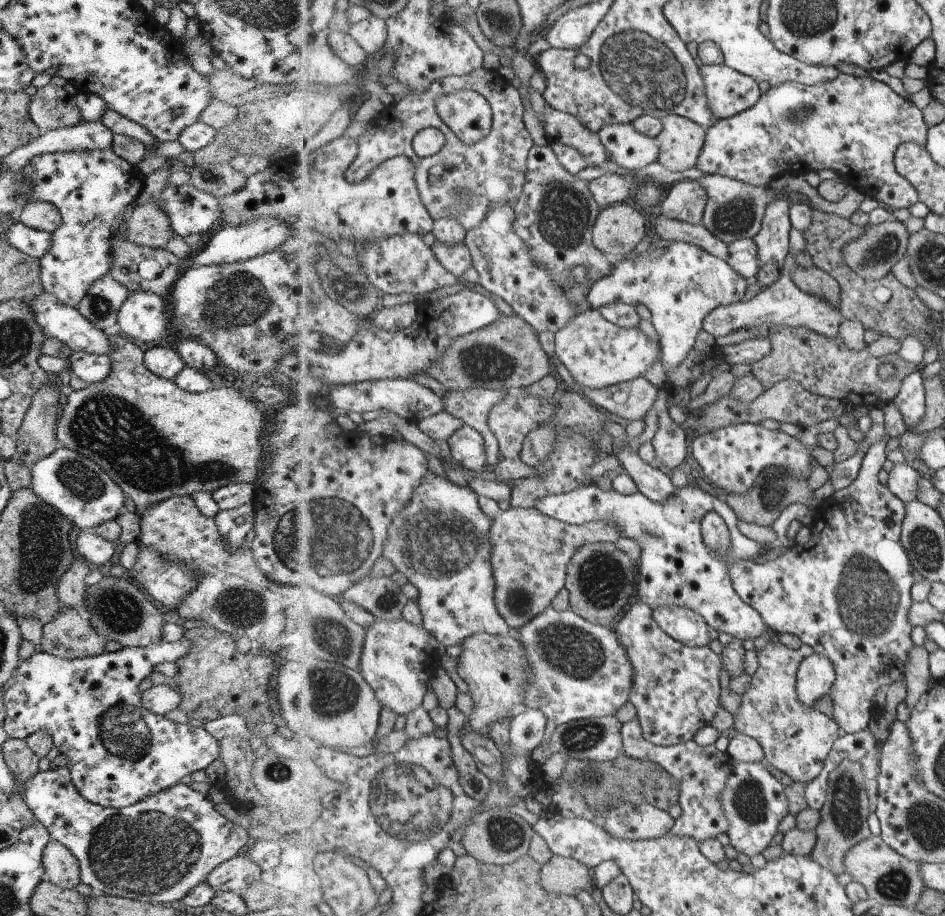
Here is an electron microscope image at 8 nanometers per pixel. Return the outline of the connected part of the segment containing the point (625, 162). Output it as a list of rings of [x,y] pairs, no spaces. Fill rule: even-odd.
[[[633,122],[607,125],[599,136],[607,149],[608,160],[625,170],[641,170],[659,162],[661,146],[656,137],[640,133]]]

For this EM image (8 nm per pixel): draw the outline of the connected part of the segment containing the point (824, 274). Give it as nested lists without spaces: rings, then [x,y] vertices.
[[[818,265],[795,267],[792,270],[792,279],[801,290],[812,295],[819,295],[840,308],[842,288],[839,281]]]

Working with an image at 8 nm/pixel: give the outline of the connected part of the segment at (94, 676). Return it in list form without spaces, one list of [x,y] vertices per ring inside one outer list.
[[[185,638],[179,639],[174,643],[160,642],[158,645],[154,643],[147,645],[146,647],[122,647],[118,651],[112,653],[105,653],[94,657],[83,657],[82,659],[61,659],[59,657],[44,653],[35,652],[29,658],[21,660],[16,669],[15,674],[11,678],[10,683],[3,690],[1,701],[5,709],[4,721],[2,724],[3,730],[8,737],[14,739],[26,739],[31,733],[37,731],[45,731],[51,738],[55,748],[61,753],[65,754],[68,763],[67,767],[70,772],[70,781],[73,783],[75,790],[88,802],[101,805],[102,807],[113,807],[120,809],[127,805],[132,805],[135,801],[141,800],[143,797],[149,796],[153,793],[159,792],[164,788],[169,788],[171,785],[179,782],[183,776],[191,774],[191,772],[197,772],[197,770],[203,770],[206,766],[209,766],[219,755],[219,741],[215,740],[203,727],[187,726],[186,723],[174,723],[169,719],[166,719],[162,715],[156,715],[149,712],[140,701],[139,689],[140,682],[145,677],[149,677],[152,672],[152,666],[162,663],[163,661],[169,661],[173,663],[177,658],[182,657],[190,647],[190,640]]]

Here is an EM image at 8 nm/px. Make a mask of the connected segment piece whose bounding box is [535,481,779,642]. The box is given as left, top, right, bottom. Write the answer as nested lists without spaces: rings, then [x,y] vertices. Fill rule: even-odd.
[[[693,481],[676,488],[674,495],[664,500],[664,504],[651,500],[639,490],[624,495],[591,484],[568,493],[546,496],[538,500],[535,508],[570,525],[593,521],[616,523],[623,537],[638,542],[642,555],[637,562],[637,596],[653,611],[660,607],[689,608],[706,618],[718,632],[726,632],[741,640],[755,640],[765,634],[769,636],[769,642],[778,642],[779,633],[775,633],[762,614],[738,595],[728,571],[731,559],[759,558],[769,546],[747,538],[739,530],[739,518],[728,501],[705,492]],[[711,511],[718,512],[730,528],[732,548],[727,552],[711,551],[705,544],[702,520]]]

